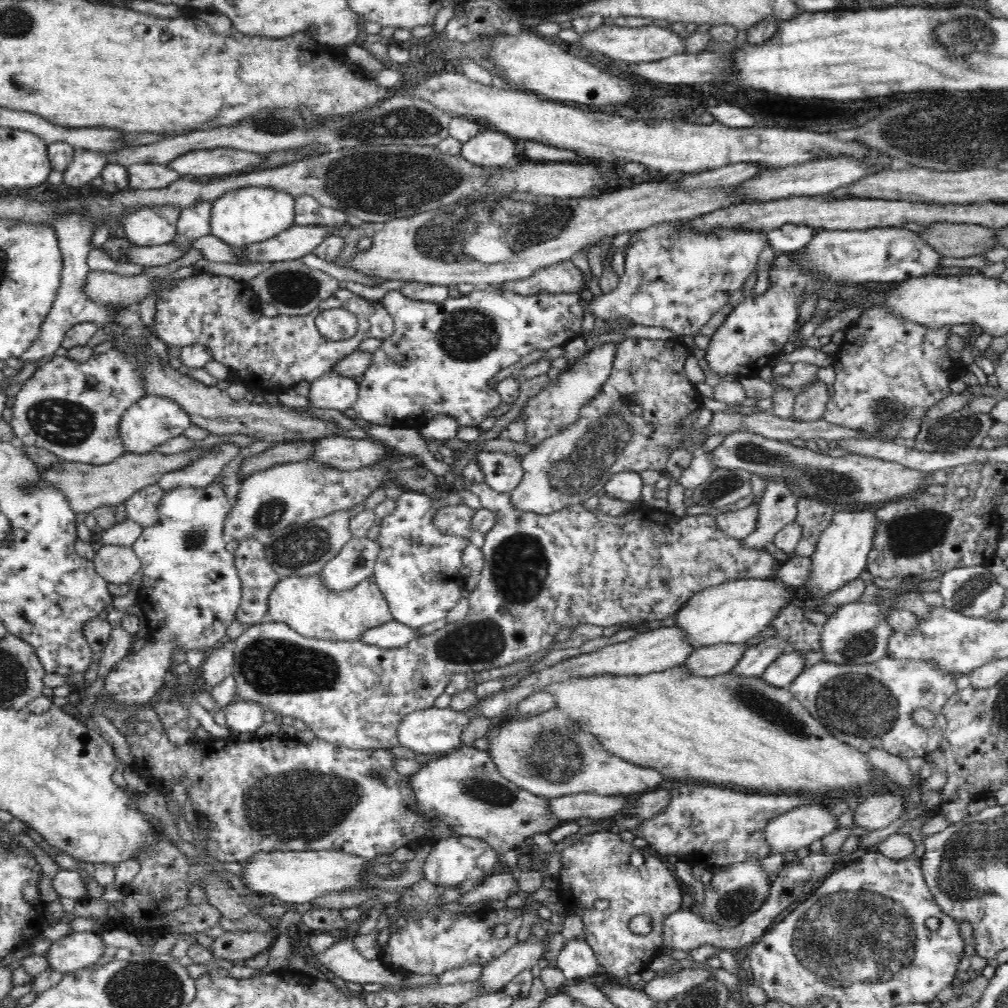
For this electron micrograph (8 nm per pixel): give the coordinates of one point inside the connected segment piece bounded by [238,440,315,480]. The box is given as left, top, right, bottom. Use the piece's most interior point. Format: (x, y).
(288, 452)

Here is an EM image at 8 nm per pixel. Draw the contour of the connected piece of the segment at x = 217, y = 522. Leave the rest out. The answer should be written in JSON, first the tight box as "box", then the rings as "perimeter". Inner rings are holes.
{"box":[94,482,242,718],"perimeter":[[[212,482],[201,488],[187,487],[166,491],[158,506],[158,520],[133,542],[133,549],[141,560],[142,583],[138,592],[137,611],[148,622],[146,646],[138,652],[131,652],[117,662],[105,678],[104,693],[108,699],[96,699],[94,709],[104,718],[114,703],[118,705],[144,706],[157,698],[163,688],[168,670],[173,670],[172,655],[176,649],[210,650],[222,638],[226,638],[228,626],[234,622],[241,603],[242,583],[234,566],[234,555],[225,547],[227,539],[223,534],[223,522],[229,515],[230,505],[223,486]]]}

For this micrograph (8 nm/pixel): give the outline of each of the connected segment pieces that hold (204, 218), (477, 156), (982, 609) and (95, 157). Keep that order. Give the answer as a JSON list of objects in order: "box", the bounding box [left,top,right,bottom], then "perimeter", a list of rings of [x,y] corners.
[{"box":[172,201,214,249],"perimeter":[[[199,201],[183,209],[178,219],[178,236],[172,244],[182,249],[189,249],[195,241],[211,235],[211,216],[214,202]]]},{"box":[460,131,518,167],"perimeter":[[[500,131],[479,132],[463,143],[460,155],[483,167],[504,167],[515,163],[518,142]]]},{"box":[938,566,1007,618],"perimeter":[[[971,566],[966,568],[954,568],[944,572],[941,586],[938,591],[944,599],[943,606],[951,611],[962,613],[976,618],[988,618],[992,612],[1000,610],[1004,604],[1004,596],[1007,588],[1002,587],[996,577],[990,573],[989,566]]]},{"box":[64,148,106,188],"perimeter":[[[77,148],[74,151],[74,162],[66,167],[64,171],[64,184],[78,188],[90,184],[93,178],[101,176],[106,166],[106,158],[102,152],[90,152],[84,148]]]}]

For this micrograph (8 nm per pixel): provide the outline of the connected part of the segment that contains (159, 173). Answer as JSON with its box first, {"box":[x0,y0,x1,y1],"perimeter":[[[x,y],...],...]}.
{"box":[127,162,181,190],"perimeter":[[[136,162],[127,167],[127,173],[128,188],[134,190],[161,189],[181,178],[173,168],[160,163]]]}

